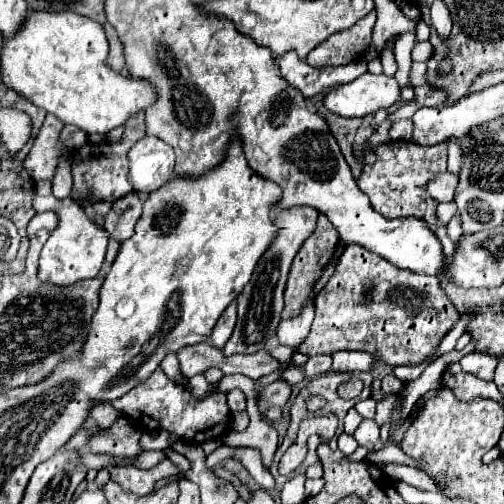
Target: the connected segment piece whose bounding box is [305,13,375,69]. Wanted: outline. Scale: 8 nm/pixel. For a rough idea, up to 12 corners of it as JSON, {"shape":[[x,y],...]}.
{"shape":[[375,13],[319,43],[307,65],[347,65],[365,55]]}

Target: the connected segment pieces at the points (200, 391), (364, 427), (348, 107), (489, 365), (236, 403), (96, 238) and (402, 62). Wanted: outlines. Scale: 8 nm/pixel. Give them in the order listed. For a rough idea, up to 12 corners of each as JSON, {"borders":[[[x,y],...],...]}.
{"borders":[[[203,375],[189,379],[189,391],[205,397],[213,389]],[[363,419],[355,439],[367,451],[385,447],[380,427]],[[363,73],[323,105],[365,117],[399,101],[393,77]],[[467,353],[459,361],[465,373],[493,381],[497,357]],[[239,389],[227,393],[231,411],[245,409],[245,395]],[[37,197],[59,215],[39,279],[69,287],[99,275],[107,231],[71,199]],[[413,32],[399,34],[394,48],[395,78],[409,86]]]}

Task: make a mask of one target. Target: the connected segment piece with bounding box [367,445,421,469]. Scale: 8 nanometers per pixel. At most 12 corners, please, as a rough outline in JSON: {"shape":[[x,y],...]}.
{"shape":[[387,445],[367,457],[369,463],[397,463],[421,469],[419,461],[405,455],[397,445]]}

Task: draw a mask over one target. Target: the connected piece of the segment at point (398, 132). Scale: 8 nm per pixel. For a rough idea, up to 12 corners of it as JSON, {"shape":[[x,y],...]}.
{"shape":[[411,119],[391,125],[391,139],[409,139],[413,131]]}

